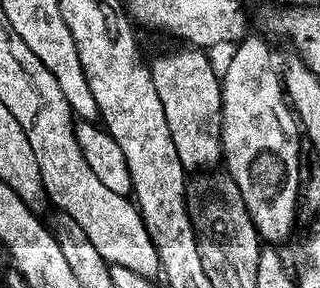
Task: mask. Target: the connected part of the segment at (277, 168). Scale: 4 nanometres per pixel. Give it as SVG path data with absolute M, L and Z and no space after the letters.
M249 34L236 46L225 71L222 71L220 148L226 171L235 181L243 205L263 242L276 245L292 229L297 210L298 151L302 140L300 125L283 89L279 72L271 66L270 51L265 41Z

